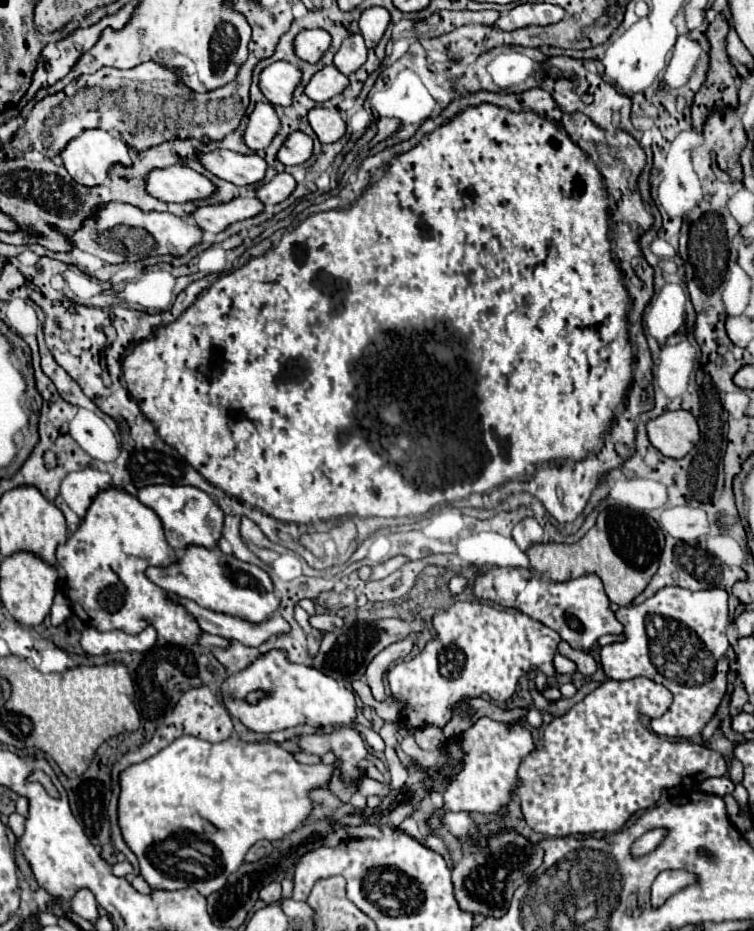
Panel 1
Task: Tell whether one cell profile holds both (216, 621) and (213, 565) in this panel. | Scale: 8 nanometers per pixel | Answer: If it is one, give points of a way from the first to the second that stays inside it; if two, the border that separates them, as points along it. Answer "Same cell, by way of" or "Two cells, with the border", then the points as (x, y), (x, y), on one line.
Two cells, with the border (167, 593), (177, 594), (182, 598), (193, 600), (196, 604), (208, 608), (208, 610), (231, 614), (254, 624), (265, 622), (270, 616), (277, 613)

